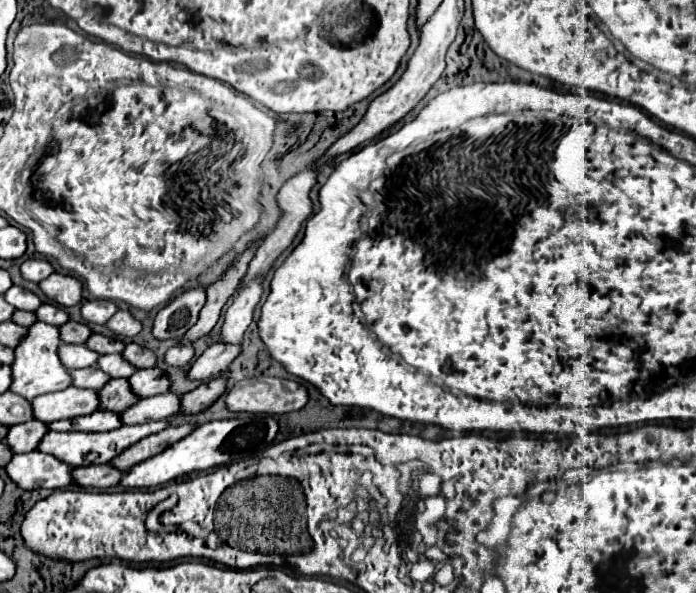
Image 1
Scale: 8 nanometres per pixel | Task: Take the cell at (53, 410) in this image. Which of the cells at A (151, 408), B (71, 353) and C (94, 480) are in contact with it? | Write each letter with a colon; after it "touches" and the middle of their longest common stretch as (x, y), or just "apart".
A: apart
B: apart
C: apart

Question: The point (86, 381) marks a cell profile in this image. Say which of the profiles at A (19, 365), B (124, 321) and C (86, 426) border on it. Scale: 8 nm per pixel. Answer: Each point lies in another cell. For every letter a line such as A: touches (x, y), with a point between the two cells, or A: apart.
A: touches (70, 377)
B: apart
C: apart

